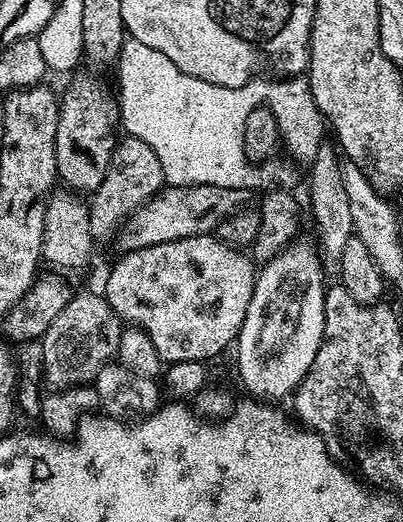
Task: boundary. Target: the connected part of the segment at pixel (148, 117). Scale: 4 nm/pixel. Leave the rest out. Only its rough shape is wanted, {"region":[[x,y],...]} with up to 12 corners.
{"region":[[123,40],[119,117],[170,186],[242,189],[243,91]]}

